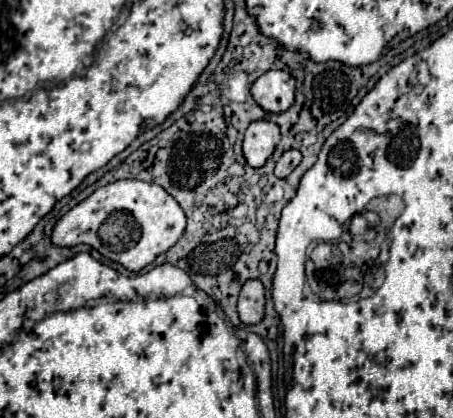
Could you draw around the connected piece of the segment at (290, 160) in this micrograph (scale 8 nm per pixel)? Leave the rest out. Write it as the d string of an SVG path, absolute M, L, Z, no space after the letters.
M290 149L290 151L286 151L286 153L280 157L280 161L276 163L274 175L280 177L280 179L288 177L288 175L296 169L296 165L298 165L300 161L302 161L302 153L300 153L298 149Z

